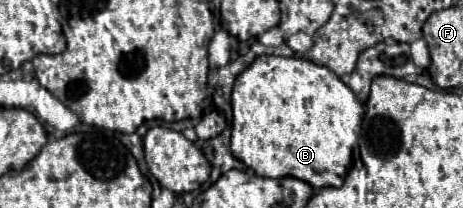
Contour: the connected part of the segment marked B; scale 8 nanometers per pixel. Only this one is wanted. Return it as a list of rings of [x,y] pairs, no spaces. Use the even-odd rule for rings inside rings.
[[[259,56],[253,64],[243,70],[233,86],[231,94],[233,108],[233,136],[231,152],[245,166],[253,168],[257,176],[285,178],[293,176],[305,180],[313,188],[341,186],[353,160],[353,146],[361,132],[361,120],[365,106],[357,100],[349,86],[329,70],[327,66],[313,64],[307,58],[285,58],[285,56]]]

